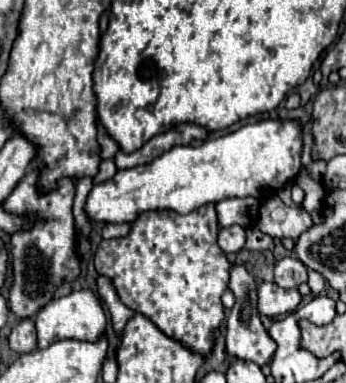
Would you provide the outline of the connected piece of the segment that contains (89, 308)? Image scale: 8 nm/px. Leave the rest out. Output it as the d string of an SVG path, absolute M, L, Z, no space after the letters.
M89 289L73 291L65 297L53 299L49 305L45 305L37 317L37 345L45 349L47 345L61 341L61 339L81 339L81 341L95 341L105 331L105 311L97 299L97 295Z

